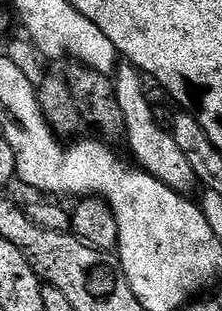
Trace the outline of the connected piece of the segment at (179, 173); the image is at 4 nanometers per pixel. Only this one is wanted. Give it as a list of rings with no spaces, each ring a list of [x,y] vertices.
[[[121,66],[116,69],[115,87],[119,110],[123,110],[124,139],[129,140],[130,150],[137,155],[136,163],[144,172],[150,172],[171,190],[182,194],[192,193],[193,184],[198,183],[197,175],[191,170],[191,162],[187,162],[183,150],[179,150],[179,142],[175,142],[172,131],[157,121],[157,116],[145,97],[145,88],[141,85],[141,80],[143,81],[142,73],[132,66]]]

